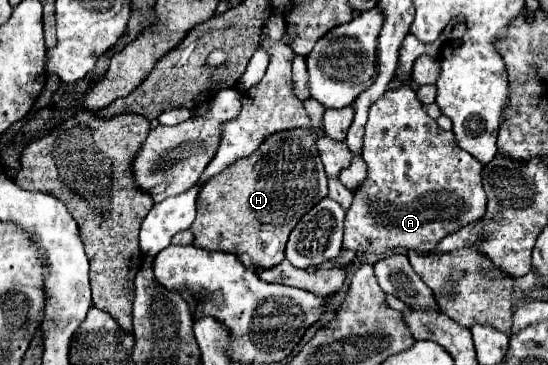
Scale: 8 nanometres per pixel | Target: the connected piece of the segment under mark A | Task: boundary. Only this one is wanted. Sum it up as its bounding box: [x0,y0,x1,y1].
[344,86,486,254]

